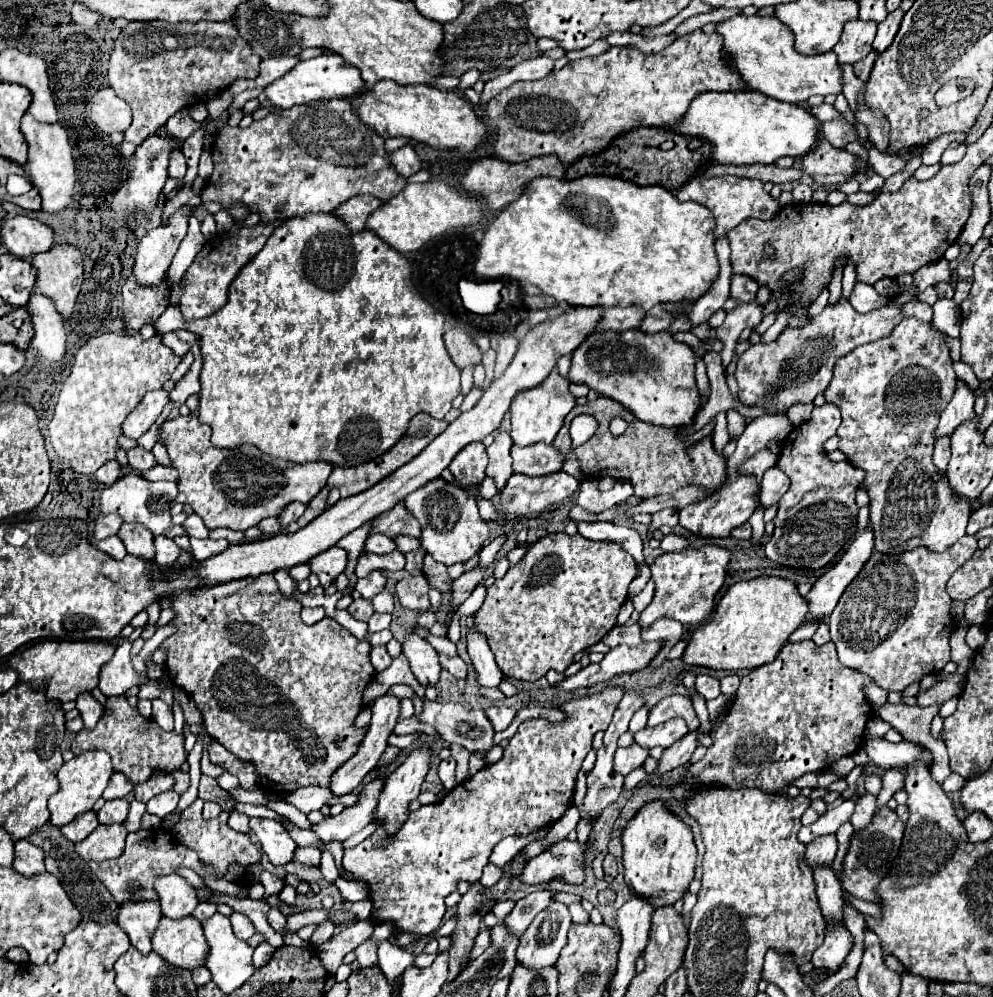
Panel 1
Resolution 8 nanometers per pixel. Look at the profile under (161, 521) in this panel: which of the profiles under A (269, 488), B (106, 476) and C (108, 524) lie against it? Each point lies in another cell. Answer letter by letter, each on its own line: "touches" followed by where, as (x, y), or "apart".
A: touches (177, 488)
B: touches (114, 481)
C: touches (112, 513)

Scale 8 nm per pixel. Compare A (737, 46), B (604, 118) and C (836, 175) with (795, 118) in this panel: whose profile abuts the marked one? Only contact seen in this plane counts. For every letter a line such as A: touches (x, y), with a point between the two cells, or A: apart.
A: touches (776, 99)
B: touches (707, 91)
C: touches (813, 148)

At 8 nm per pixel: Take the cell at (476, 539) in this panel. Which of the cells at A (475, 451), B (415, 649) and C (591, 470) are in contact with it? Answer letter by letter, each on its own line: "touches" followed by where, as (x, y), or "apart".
A: touches (459, 487)
B: apart
C: apart

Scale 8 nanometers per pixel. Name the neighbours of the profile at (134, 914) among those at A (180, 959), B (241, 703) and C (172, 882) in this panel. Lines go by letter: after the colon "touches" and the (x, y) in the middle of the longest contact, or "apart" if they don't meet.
A: touches (153, 933)
B: apart
C: touches (160, 907)

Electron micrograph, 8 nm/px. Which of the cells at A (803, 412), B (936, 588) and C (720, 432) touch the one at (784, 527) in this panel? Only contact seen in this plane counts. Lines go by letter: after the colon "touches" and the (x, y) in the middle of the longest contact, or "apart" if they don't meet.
A: touches (806, 419)
B: apart
C: apart

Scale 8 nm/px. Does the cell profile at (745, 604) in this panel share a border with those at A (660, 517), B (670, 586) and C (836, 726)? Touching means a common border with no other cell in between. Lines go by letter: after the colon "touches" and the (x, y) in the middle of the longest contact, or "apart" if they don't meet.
A: apart
B: touches (707, 618)
C: touches (769, 661)

